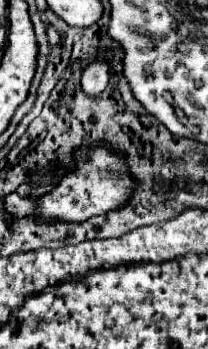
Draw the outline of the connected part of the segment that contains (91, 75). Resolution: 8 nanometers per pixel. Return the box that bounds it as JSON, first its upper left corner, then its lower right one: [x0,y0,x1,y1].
[81,62,109,98]

